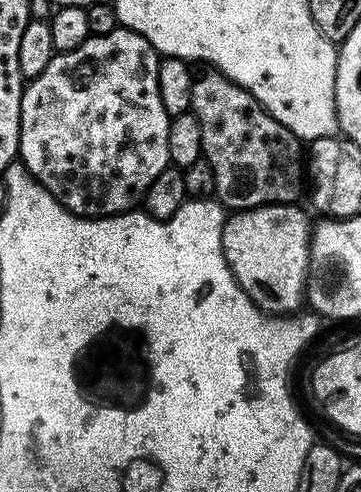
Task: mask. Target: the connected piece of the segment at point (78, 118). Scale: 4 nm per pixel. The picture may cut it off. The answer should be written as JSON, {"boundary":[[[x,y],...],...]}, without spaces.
{"boundary":[[[117,28],[109,34],[89,36],[83,44],[71,50],[70,53],[54,54],[50,64],[46,64],[44,71],[25,85],[20,105],[19,161],[73,214],[78,214],[82,218],[109,218],[112,214],[125,213],[143,199],[149,184],[161,172],[169,169],[167,136],[170,119],[166,108],[162,108],[162,96],[158,92],[158,68],[161,61],[161,55],[156,53],[156,49],[145,40],[143,34],[135,34],[132,30]]]}

